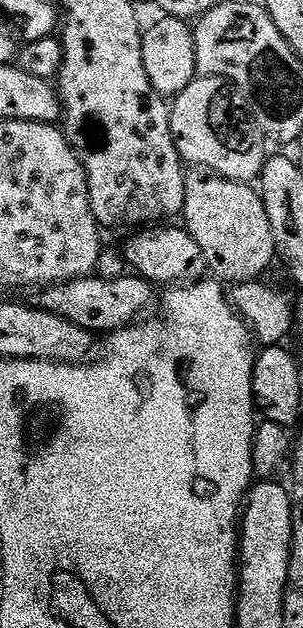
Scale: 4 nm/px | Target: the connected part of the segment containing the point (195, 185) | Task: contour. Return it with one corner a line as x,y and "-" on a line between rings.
203,175
207,177
187,178
187,202
181,214
185,223
185,229
196,240
203,252
206,268
216,278
227,281
255,281
271,265
271,260
277,257
277,246
273,227
269,221
269,215
265,211
265,203
258,188
239,181
231,181
229,178
216,175

